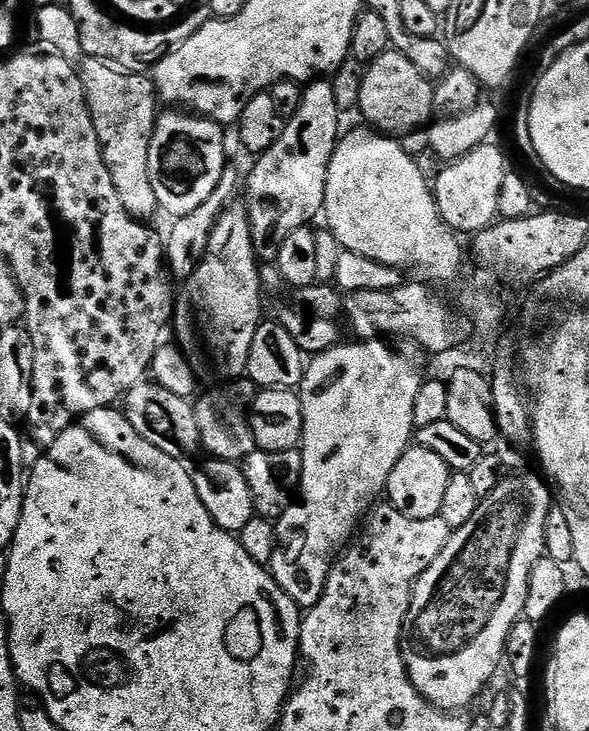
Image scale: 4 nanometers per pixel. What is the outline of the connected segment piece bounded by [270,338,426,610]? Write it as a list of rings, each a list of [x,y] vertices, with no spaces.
[[[384,338],[352,343],[356,344],[341,342],[330,350],[313,355],[307,361],[298,389],[304,419],[299,499],[275,521],[276,545],[270,571],[282,591],[290,594],[290,598],[294,598],[304,610],[313,608],[318,598],[322,598],[334,561],[353,539],[373,505],[385,495],[390,470],[394,470],[394,462],[402,458],[404,449],[410,444],[409,437],[407,440],[404,436],[398,437],[395,444],[392,428],[413,431],[414,398],[418,398],[420,385],[426,379],[426,352],[419,344],[400,342],[397,348],[391,348],[388,345],[391,343]]]

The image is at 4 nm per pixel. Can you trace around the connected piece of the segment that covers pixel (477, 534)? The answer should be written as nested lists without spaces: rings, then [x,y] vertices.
[[[520,470],[515,474],[505,475],[498,482],[498,486],[489,496],[481,499],[478,510],[474,510],[474,518],[466,522],[466,526],[455,529],[452,536],[446,542],[442,554],[434,558],[434,562],[423,572],[416,583],[412,585],[412,601],[410,610],[404,619],[404,629],[400,635],[400,653],[404,659],[404,665],[408,667],[408,677],[410,682],[435,708],[441,708],[444,712],[459,713],[484,692],[484,687],[492,680],[495,674],[506,660],[506,649],[508,646],[508,635],[510,630],[524,615],[526,606],[526,594],[528,593],[528,583],[530,582],[530,570],[534,562],[538,562],[546,554],[544,550],[544,539],[546,538],[546,518],[554,506],[554,492],[547,479],[543,475],[528,472],[529,470]]]

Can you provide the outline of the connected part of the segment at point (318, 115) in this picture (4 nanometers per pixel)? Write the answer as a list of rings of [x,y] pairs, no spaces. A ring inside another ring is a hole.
[[[317,78],[304,88],[302,102],[294,115],[287,117],[282,138],[270,146],[270,150],[259,153],[256,165],[252,168],[248,180],[246,176],[246,188],[248,184],[248,221],[250,222],[250,238],[254,246],[254,254],[260,264],[275,264],[278,258],[278,250],[282,250],[282,242],[294,230],[309,227],[315,216],[319,217],[324,210],[324,195],[326,194],[326,178],[330,170],[332,155],[338,151],[338,145],[342,137],[338,134],[338,114],[340,107],[334,102],[334,86],[331,79]]]

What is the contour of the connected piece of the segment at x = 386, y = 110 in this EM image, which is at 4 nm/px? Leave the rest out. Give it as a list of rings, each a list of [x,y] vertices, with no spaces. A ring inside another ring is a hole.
[[[389,50],[383,52],[378,59],[371,61],[367,65],[364,81],[362,82],[362,98],[360,99],[359,107],[362,110],[365,121],[375,131],[400,138],[405,133],[425,127],[433,119],[434,109],[432,103],[435,97],[433,81],[424,76],[422,70],[418,70],[418,66],[414,66],[414,62],[410,62],[410,58],[406,58],[398,51]]]

